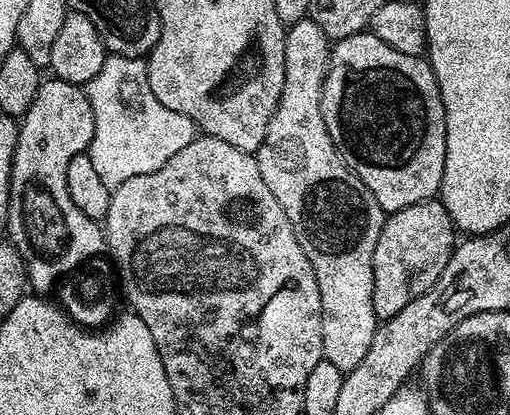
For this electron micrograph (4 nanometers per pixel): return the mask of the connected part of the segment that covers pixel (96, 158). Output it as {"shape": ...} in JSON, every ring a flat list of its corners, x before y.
{"shape":[[108,55,102,63,102,71,86,86,94,111,94,139,86,152,102,183,110,187,134,179,134,175,158,171,166,159,178,155,178,151,198,135,196,124,186,115,178,115,178,111,170,111,170,107,162,107,162,103,154,99,147,76,145,58]]}

